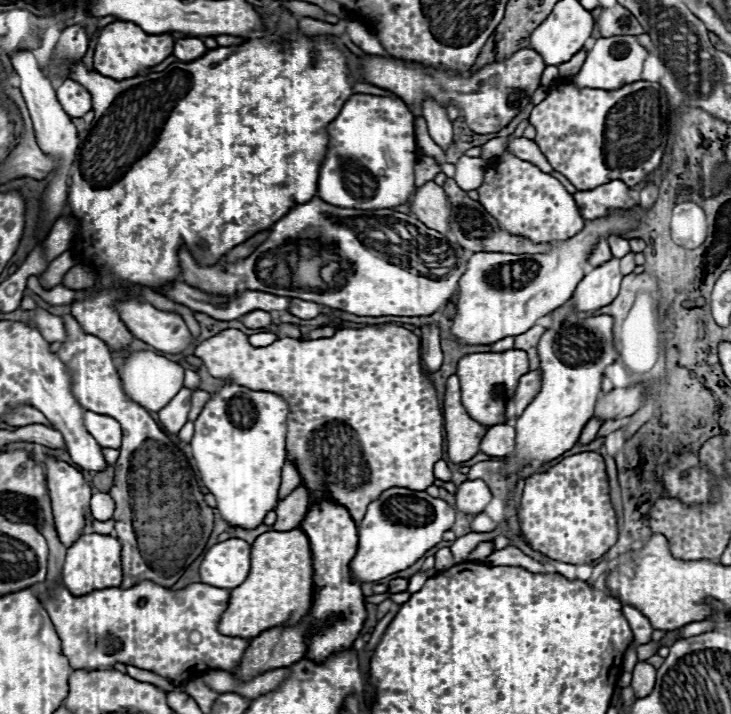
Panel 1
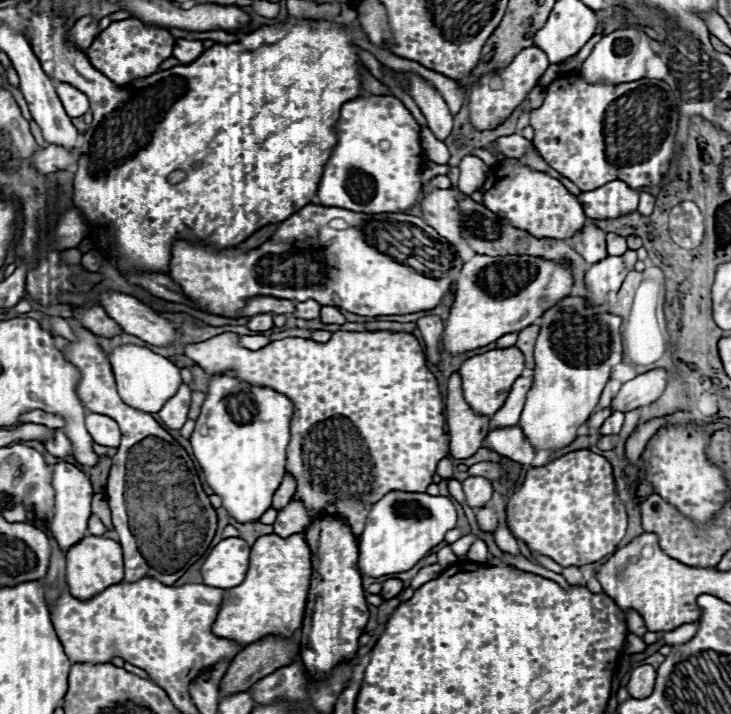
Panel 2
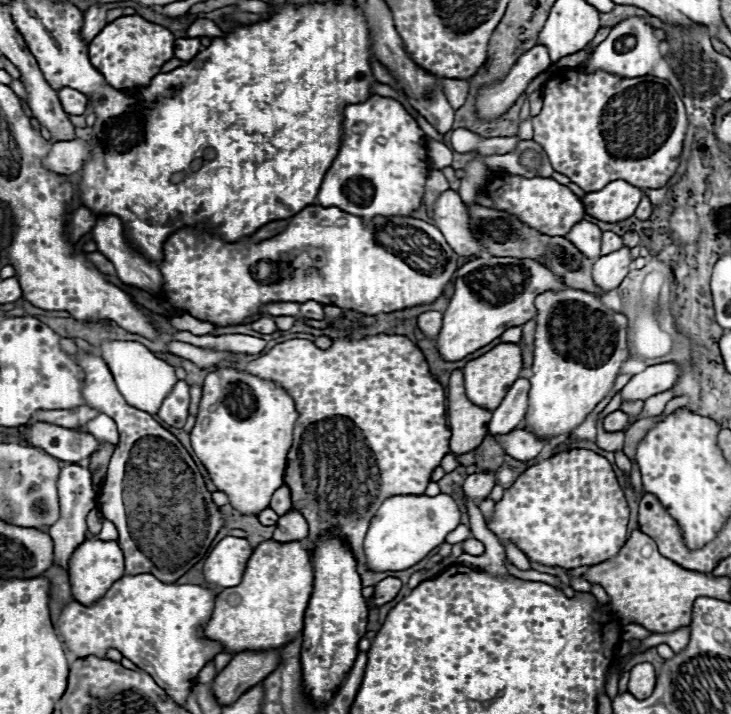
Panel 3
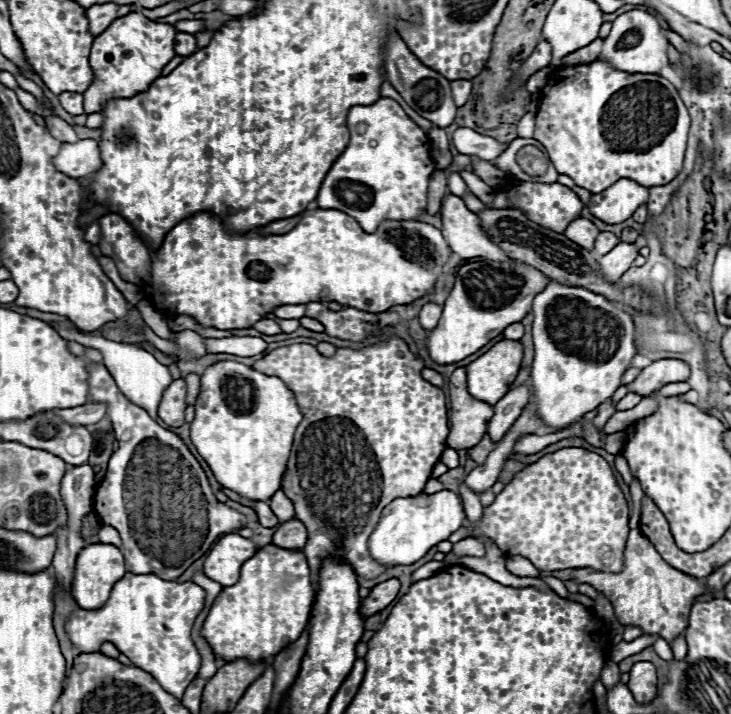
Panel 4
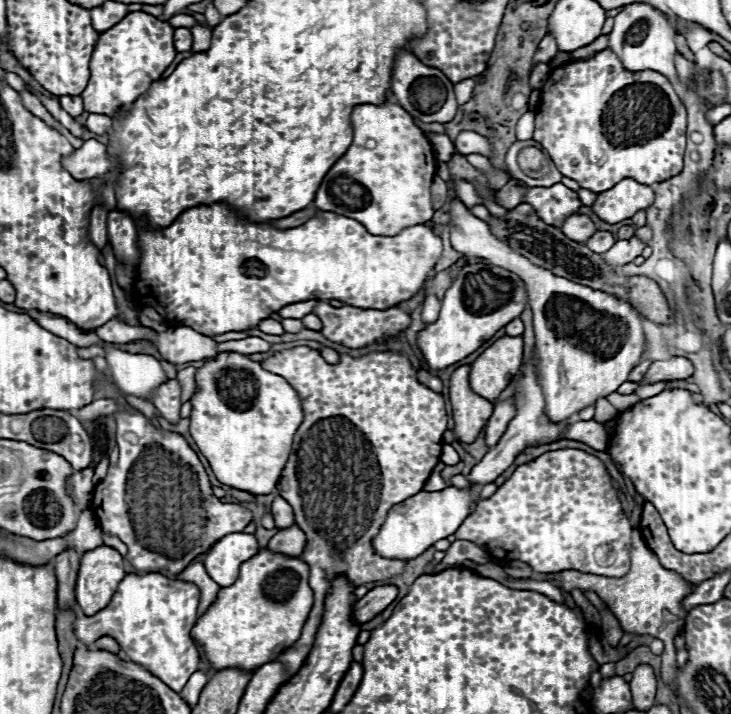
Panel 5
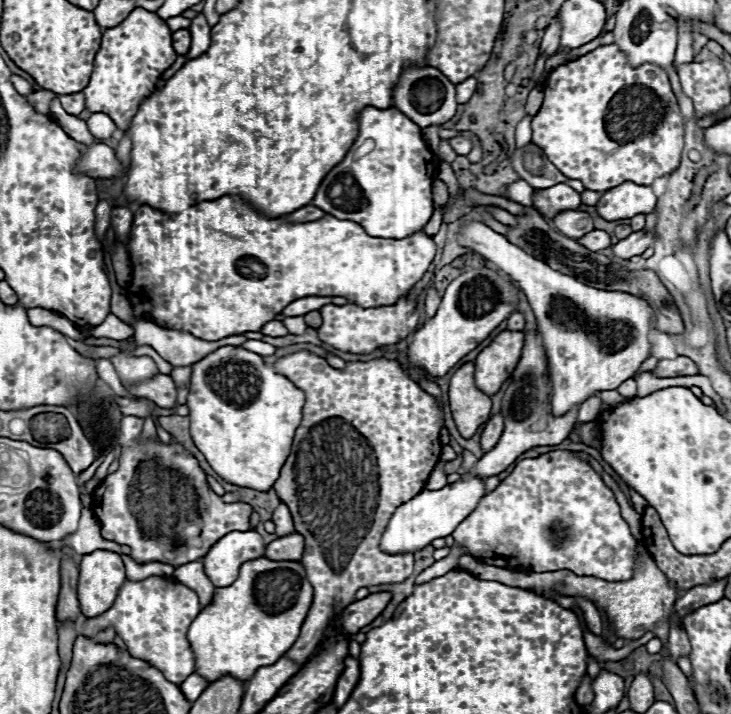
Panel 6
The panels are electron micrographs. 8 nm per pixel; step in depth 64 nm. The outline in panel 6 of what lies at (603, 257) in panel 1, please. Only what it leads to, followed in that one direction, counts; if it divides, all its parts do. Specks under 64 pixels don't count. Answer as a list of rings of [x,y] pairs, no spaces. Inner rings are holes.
[[[566,210],[566,212],[560,212],[556,218],[554,218],[554,226],[562,232],[562,234],[568,234],[568,238],[582,238],[584,234],[592,232],[594,230],[594,224],[592,224],[592,218],[588,212],[578,212],[578,210]]]

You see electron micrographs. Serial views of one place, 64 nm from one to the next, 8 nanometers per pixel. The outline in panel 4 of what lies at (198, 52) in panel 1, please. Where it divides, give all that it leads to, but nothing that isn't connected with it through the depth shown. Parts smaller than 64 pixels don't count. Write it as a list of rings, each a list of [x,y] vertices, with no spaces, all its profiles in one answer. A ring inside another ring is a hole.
[[[176,34],[176,54],[192,56],[196,52],[196,38],[192,34]]]

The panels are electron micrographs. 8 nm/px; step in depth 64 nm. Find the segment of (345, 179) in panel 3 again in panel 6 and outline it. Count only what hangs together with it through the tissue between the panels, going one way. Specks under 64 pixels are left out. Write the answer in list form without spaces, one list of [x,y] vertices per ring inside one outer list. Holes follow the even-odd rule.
[[[366,106],[358,114],[358,138],[344,156],[340,164],[336,164],[326,178],[322,180],[312,204],[324,210],[326,214],[332,214],[342,220],[352,220],[364,226],[364,230],[370,236],[376,238],[404,238],[428,224],[432,218],[434,206],[432,206],[432,180],[436,174],[438,160],[426,146],[420,126],[416,126],[406,114],[396,110],[396,106],[390,106],[386,110]],[[372,138],[376,142],[376,148],[364,156],[356,156],[356,150],[364,144],[364,140]]]

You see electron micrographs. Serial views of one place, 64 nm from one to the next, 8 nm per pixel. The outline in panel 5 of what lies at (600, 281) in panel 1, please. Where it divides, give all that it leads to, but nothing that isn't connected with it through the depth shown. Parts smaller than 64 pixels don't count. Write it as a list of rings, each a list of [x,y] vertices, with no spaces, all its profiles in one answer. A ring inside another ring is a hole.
[[[636,236],[630,238],[630,240],[618,240],[618,242],[612,246],[612,250],[608,250],[608,252],[604,254],[604,260],[608,262],[608,266],[612,266],[614,270],[618,270],[618,268],[630,264],[634,258],[638,258],[640,252],[644,250],[644,246],[646,246],[646,244],[642,244]]]

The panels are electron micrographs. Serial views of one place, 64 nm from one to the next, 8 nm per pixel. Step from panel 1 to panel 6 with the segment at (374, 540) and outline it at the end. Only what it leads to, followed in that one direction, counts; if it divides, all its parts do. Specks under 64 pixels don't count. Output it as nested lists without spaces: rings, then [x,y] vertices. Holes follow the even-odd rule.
[[[466,474],[460,482],[448,484],[442,490],[422,490],[420,494],[416,494],[416,498],[396,508],[382,534],[380,550],[384,550],[386,554],[414,554],[432,544],[432,540],[450,536],[452,530],[456,530],[456,526],[478,506],[482,496],[484,482],[472,474]]]

